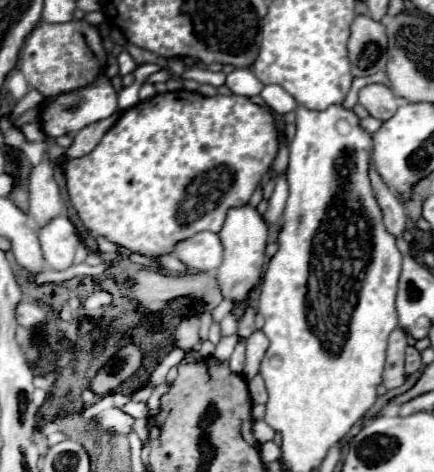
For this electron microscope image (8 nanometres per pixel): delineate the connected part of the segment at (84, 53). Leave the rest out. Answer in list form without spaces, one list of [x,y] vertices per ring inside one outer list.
[[[41,21],[31,35],[27,37],[25,45],[21,47],[17,69],[25,75],[27,83],[37,89],[43,97],[55,97],[65,91],[73,91],[83,85],[95,83],[97,75],[105,67],[105,51],[103,41],[93,25],[87,21],[69,21],[63,25]]]

